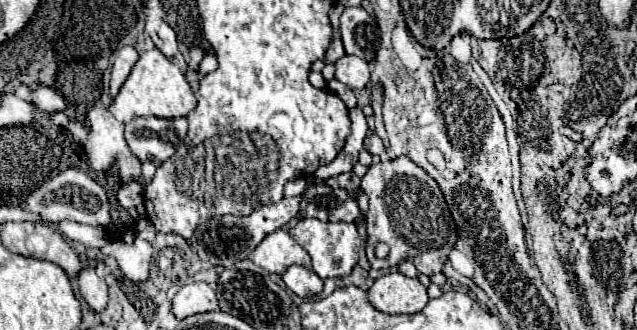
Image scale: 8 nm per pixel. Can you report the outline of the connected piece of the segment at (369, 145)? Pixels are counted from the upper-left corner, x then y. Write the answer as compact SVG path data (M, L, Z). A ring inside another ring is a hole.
M372 132L368 138L366 138L366 150L372 154L372 156L380 156L384 152L384 144L382 140L378 138L376 132Z

